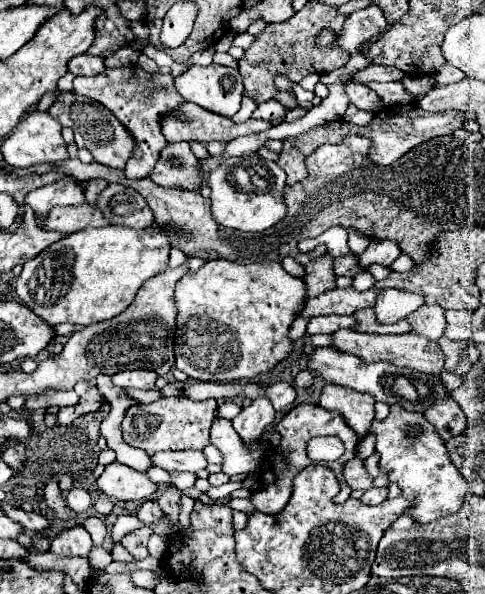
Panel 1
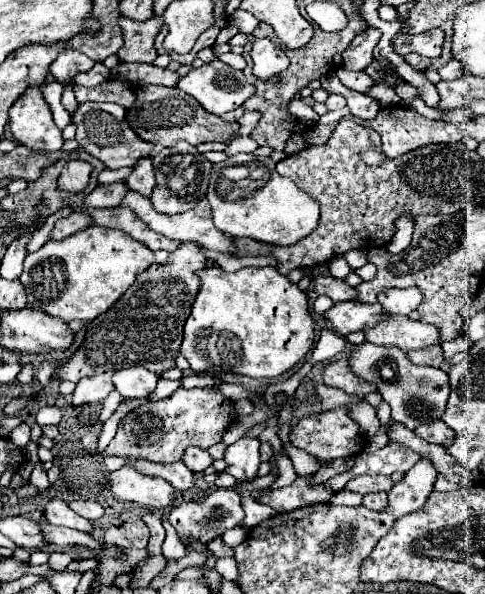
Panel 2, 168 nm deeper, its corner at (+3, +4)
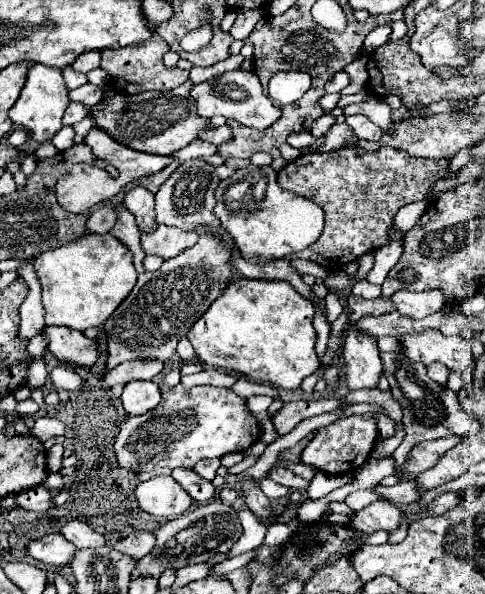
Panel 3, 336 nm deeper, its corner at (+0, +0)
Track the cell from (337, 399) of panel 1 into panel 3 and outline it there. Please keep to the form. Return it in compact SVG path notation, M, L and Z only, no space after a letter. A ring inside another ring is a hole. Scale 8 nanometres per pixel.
M354 323L344 337L344 377L350 389L376 387L382 373L382 359L376 347L376 337L360 331Z

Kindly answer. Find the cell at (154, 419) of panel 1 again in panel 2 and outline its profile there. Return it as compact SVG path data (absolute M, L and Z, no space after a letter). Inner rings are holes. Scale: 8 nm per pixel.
M179 387L171 397L145 403L127 413L117 429L115 439L107 445L103 455L117 457L141 457L159 463L175 463L183 457L183 451L191 445L207 449L221 441L223 433L231 425L233 409L231 401L211 389L183 389Z

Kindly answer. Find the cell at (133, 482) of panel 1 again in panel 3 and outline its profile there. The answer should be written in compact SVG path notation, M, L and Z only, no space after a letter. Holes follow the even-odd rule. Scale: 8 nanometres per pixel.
M154 477L136 487L140 509L156 517L178 517L190 509L192 497L174 477Z

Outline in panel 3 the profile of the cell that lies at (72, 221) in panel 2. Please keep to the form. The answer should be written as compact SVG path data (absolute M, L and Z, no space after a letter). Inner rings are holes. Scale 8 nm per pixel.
M100 207L100 209L96 209L96 211L88 217L86 227L88 227L90 233L100 233L100 235L104 235L104 233L108 233L108 231L112 229L114 223L116 223L116 209L114 209L114 207Z

